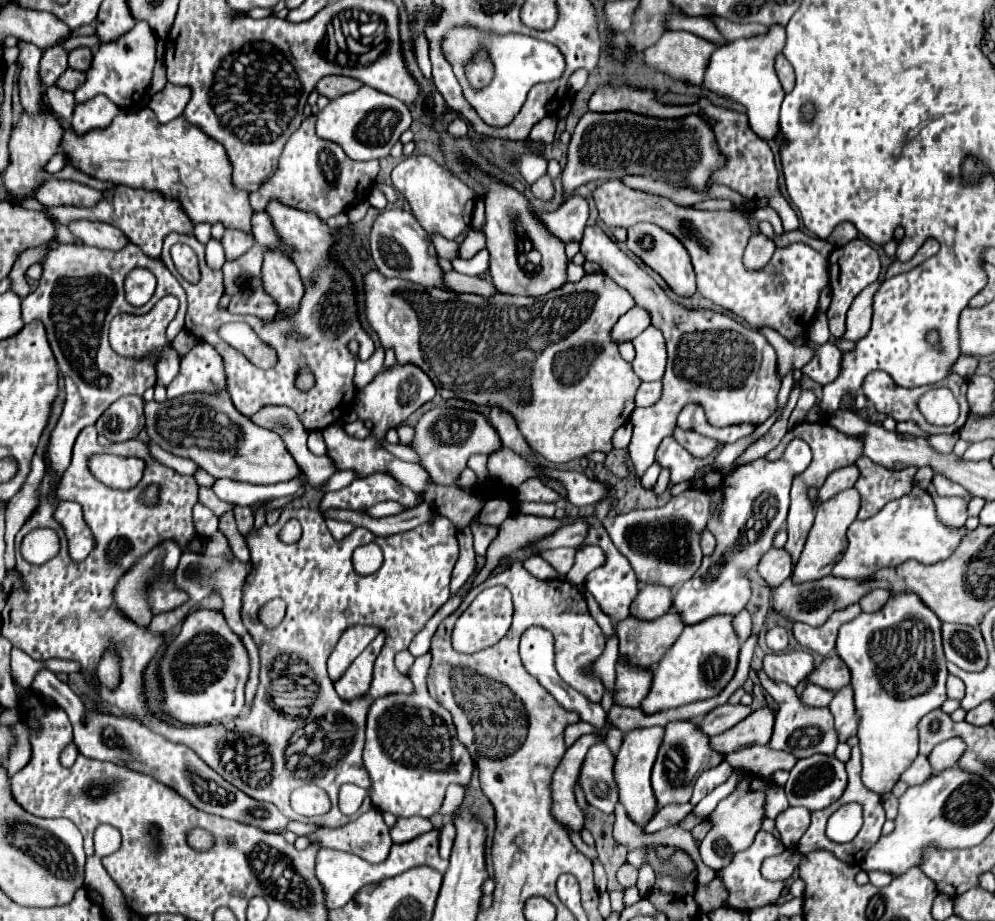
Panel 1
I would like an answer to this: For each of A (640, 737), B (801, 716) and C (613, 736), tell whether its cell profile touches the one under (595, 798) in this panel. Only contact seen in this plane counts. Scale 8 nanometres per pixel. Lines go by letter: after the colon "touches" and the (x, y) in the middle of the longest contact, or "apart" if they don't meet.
A: touches (615, 780)
B: apart
C: touches (609, 749)

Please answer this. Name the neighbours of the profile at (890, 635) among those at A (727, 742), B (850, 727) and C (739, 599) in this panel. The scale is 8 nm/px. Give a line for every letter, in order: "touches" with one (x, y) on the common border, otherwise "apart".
A: apart
B: touches (855, 708)
C: apart

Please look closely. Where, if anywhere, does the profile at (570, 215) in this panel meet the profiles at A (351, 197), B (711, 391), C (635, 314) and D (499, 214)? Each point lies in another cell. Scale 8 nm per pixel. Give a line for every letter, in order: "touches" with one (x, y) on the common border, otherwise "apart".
A: apart
B: touches (582, 233)
C: apart
D: touches (546, 230)

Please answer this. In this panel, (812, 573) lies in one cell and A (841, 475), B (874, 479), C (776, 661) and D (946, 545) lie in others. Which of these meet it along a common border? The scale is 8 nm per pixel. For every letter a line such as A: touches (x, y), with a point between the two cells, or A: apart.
A: touches (833, 496)
B: touches (860, 500)
C: apart
D: touches (845, 548)

